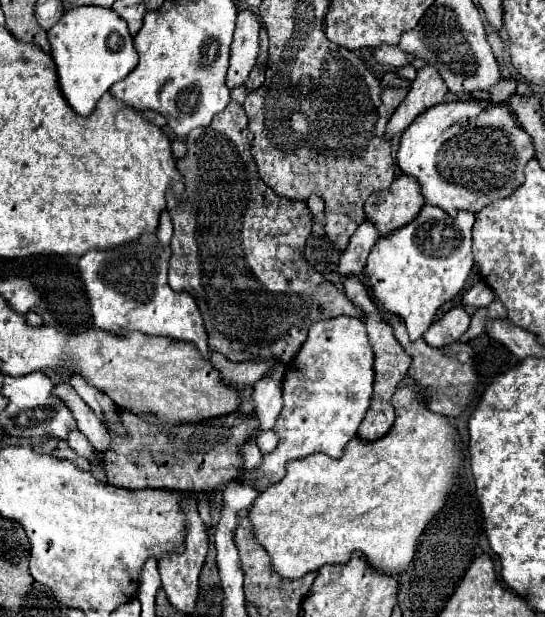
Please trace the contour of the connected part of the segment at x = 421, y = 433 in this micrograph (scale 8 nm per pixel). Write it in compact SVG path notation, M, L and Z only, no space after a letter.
M398 387L394 397L392 397L392 405L396 409L396 421L392 425L392 429L388 431L388 435L384 435L382 439L374 441L374 443L364 443L362 439L354 437L350 441L350 445L346 445L344 449L344 455L340 459L332 459L328 457L326 453L316 453L316 455L310 455L310 457L304 457L300 461L290 461L288 463L288 473L286 477L268 487L268 491L262 491L258 495L258 499L254 501L252 505L252 511L248 515L250 523L254 525L256 529L256 539L262 543L262 547L268 551L270 559L272 559L272 565L274 569L284 577L284 579L300 579L304 577L306 573L310 571L318 571L322 565L328 565L328 563L346 563L354 551L362 551L368 559L368 563L378 569L378 571L384 571L384 573L390 573L390 575L398 575L402 573L408 563L412 561L412 555L414 555L414 543L418 543L418 537L422 535L422 531L426 529L426 525L434 519L434 515L444 507L446 503L446 497L452 493L454 489L454 483L456 479L460 477L460 463L462 463L462 451L460 447L454 443L454 437L456 437L456 429L448 425L448 419L442 417L442 415L434 415L422 401L422 393L416 389L416 387Z

